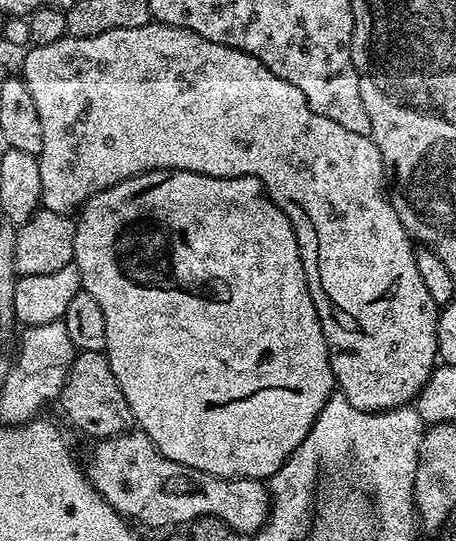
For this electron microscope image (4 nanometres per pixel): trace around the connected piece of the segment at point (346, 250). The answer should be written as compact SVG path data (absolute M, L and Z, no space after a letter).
M152 24L141 28L101 32L101 36L92 38L68 36L53 44L32 45L24 54L27 55L23 58L21 77L33 95L33 104L37 104L41 133L45 135L45 144L41 144L41 152L37 155L41 168L42 209L70 215L78 211L94 194L100 194L103 190L121 184L133 176L148 174L150 170L168 172L184 170L214 178L258 178L263 183L267 195L273 200L273 204L277 204L277 208L285 212L297 236L309 292L313 296L313 304L317 308L317 316L321 320L321 328L329 348L331 371L335 377L338 393L343 394L345 400L353 404L353 408L361 408L370 414L377 414L380 410L395 410L399 406L414 403L415 397L423 390L423 385L427 383L437 365L439 356L437 324L440 307L435 305L433 296L429 296L429 291L421 281L415 259L416 247L391 203L383 157L374 138L366 134L349 132L349 128L341 128L341 124L329 120L329 116L320 116L319 113L313 112L313 108L309 108L309 100L305 100L303 93L295 85L289 84L289 80L273 76L273 72L269 72L269 68L265 68L261 60L237 48L213 44L213 40L205 40L192 30L182 30L176 26Z

